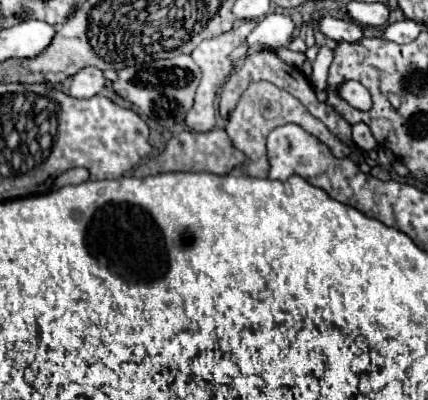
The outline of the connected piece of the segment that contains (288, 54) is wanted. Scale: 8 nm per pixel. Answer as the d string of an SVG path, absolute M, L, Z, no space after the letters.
M278 49L277 55L290 66L300 67L305 61L304 53L290 51L289 49Z

